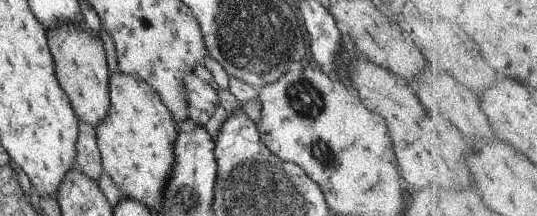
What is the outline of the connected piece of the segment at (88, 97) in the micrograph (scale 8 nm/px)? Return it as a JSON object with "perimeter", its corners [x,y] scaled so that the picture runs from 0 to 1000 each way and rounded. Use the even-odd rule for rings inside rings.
{"perimeter":[[[151,97],[147,111],[110,111],[88,139],[86,194],[101,292],[102,356],[114,412],[125,435],[140,542],[153,565],[162,565],[168,583],[182,583],[194,556],[201,509],[201,329],[188,176],[169,162]]]}

